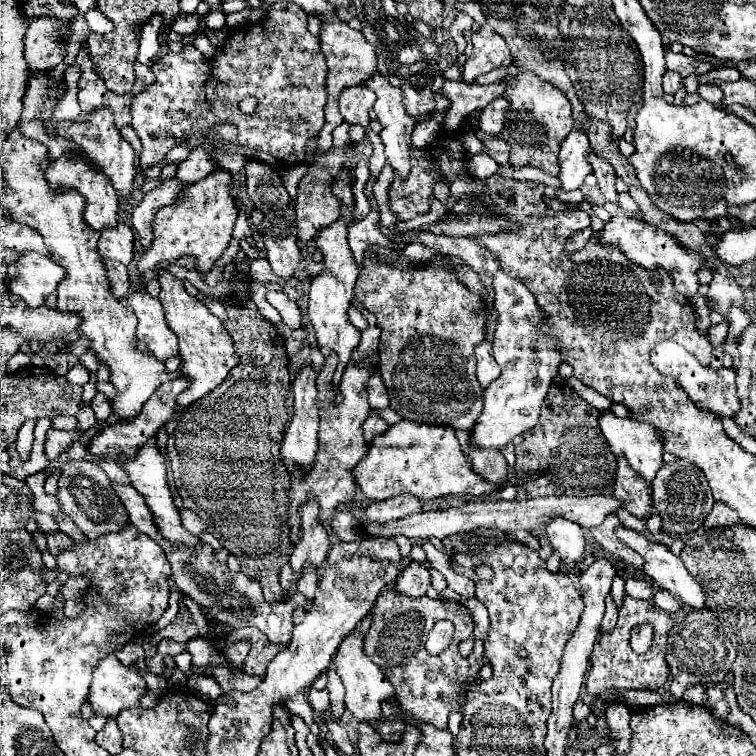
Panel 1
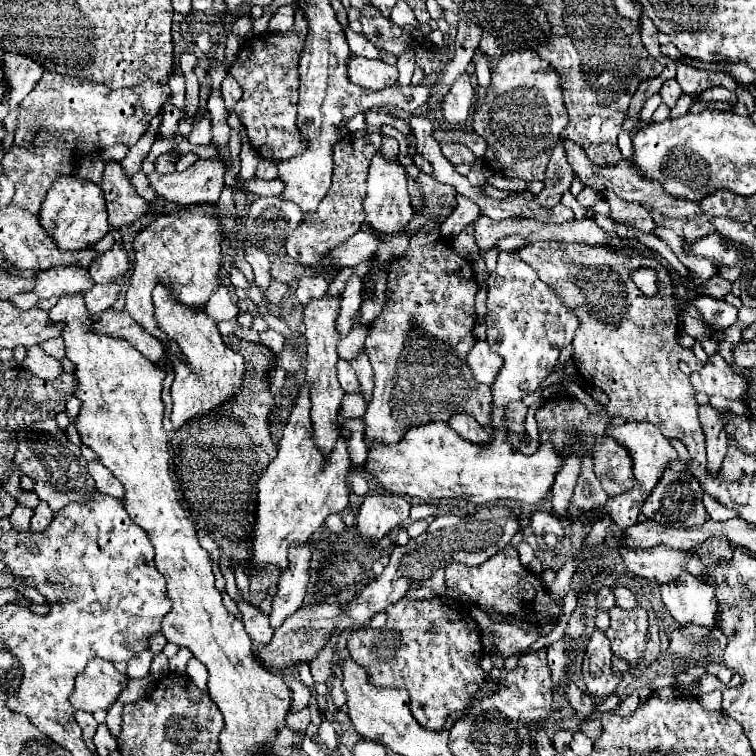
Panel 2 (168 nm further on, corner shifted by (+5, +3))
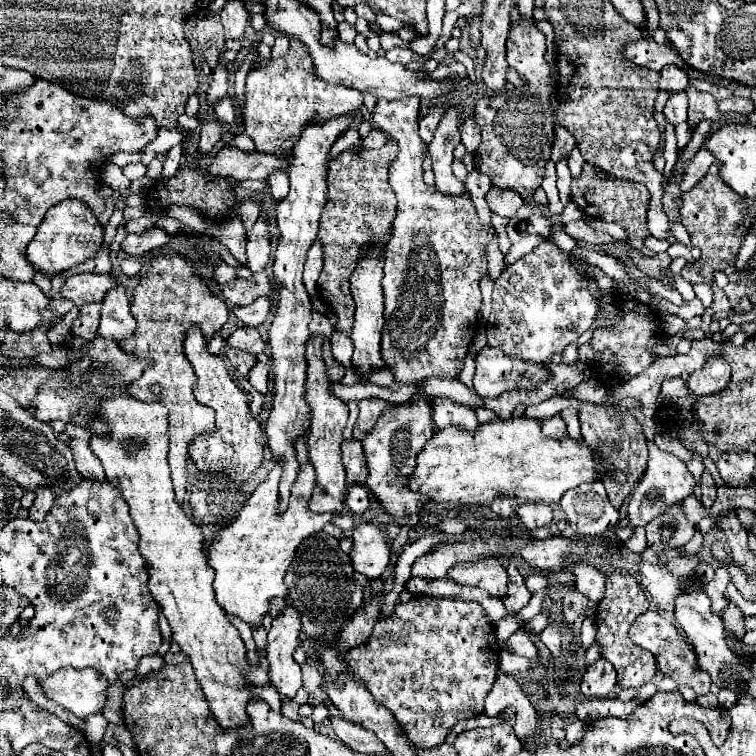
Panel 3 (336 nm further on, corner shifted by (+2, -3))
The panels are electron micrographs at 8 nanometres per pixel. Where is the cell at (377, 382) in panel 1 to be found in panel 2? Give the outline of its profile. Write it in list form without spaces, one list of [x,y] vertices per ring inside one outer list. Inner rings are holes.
[[[338,359],[336,369],[338,369],[338,381],[340,381],[342,389],[344,389],[346,393],[360,393],[360,391],[358,391],[358,381],[356,381],[356,375],[354,375],[352,367],[350,367],[344,359]]]

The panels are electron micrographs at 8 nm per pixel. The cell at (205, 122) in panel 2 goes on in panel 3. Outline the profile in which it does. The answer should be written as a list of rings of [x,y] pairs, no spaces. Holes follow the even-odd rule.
[[[220,61],[217,68],[212,74],[212,80],[209,85],[209,91],[207,91],[207,97],[205,97],[205,103],[211,105],[211,103],[217,103],[221,101],[223,97],[227,97],[227,91],[229,91],[227,69],[225,63]]]

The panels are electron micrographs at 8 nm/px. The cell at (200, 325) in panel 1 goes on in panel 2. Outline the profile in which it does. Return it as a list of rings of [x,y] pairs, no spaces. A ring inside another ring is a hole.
[[[156,287],[152,291],[152,303],[158,327],[178,345],[190,363],[190,367],[178,367],[178,363],[174,363],[172,425],[174,429],[180,429],[238,395],[244,375],[244,359],[240,353],[234,353],[222,343],[216,323],[204,313],[204,309],[194,311],[192,307],[182,307],[182,303],[174,303],[174,299],[166,295],[166,287]]]

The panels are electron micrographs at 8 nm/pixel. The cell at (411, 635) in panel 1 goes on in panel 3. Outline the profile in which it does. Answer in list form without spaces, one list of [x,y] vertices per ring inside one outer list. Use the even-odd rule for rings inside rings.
[[[413,597],[409,603],[399,603],[387,621],[379,621],[365,645],[349,649],[345,655],[353,681],[365,685],[375,701],[385,705],[395,715],[417,749],[431,749],[445,741],[457,721],[483,713],[485,697],[497,677],[499,643],[495,627],[487,619],[481,605],[457,599]]]

